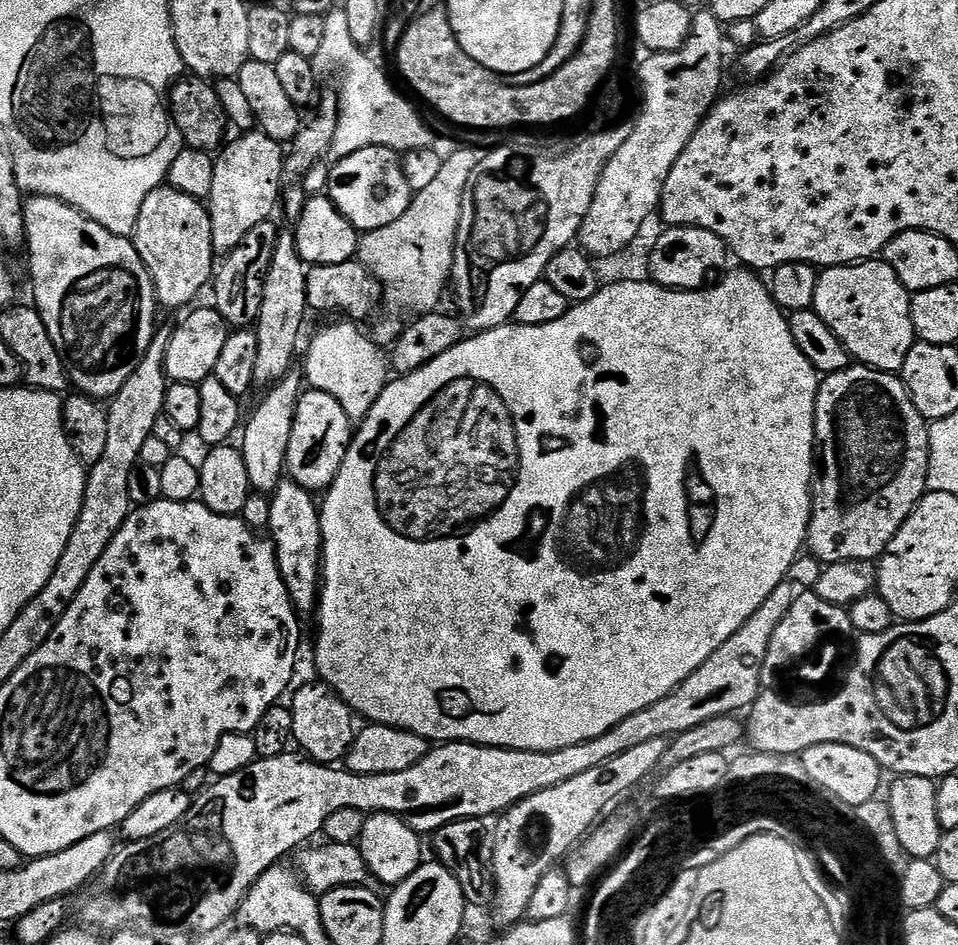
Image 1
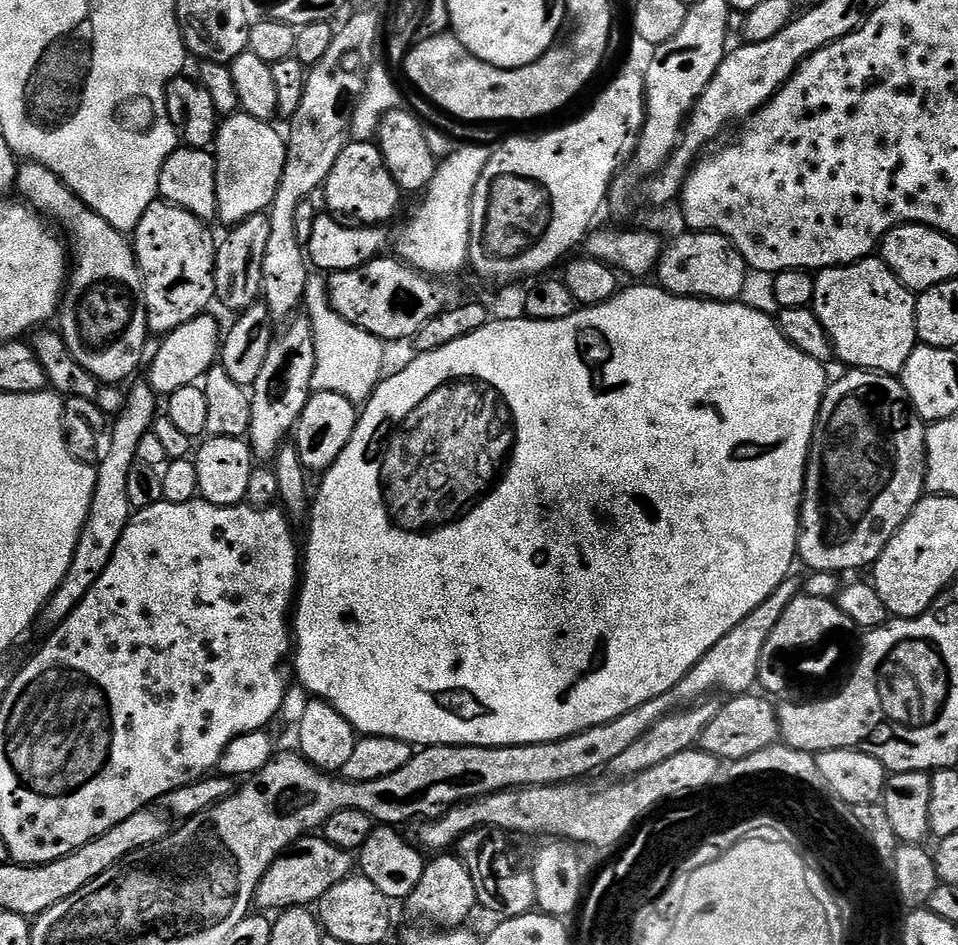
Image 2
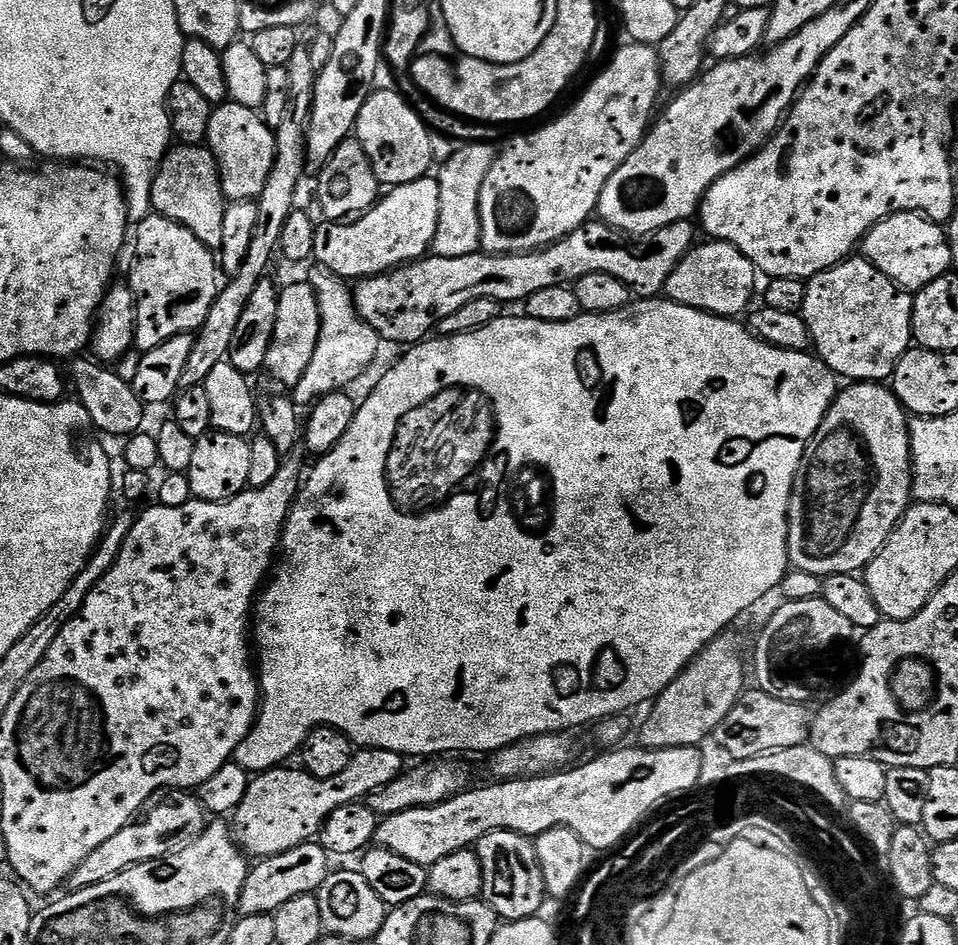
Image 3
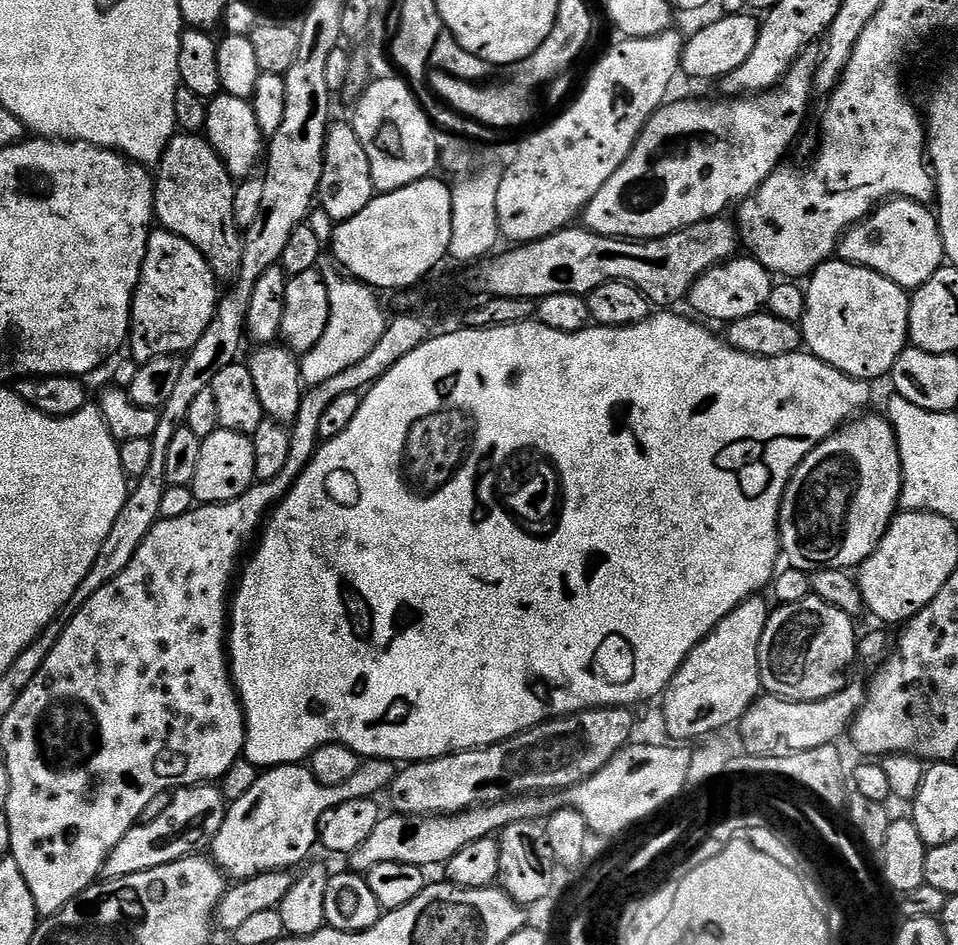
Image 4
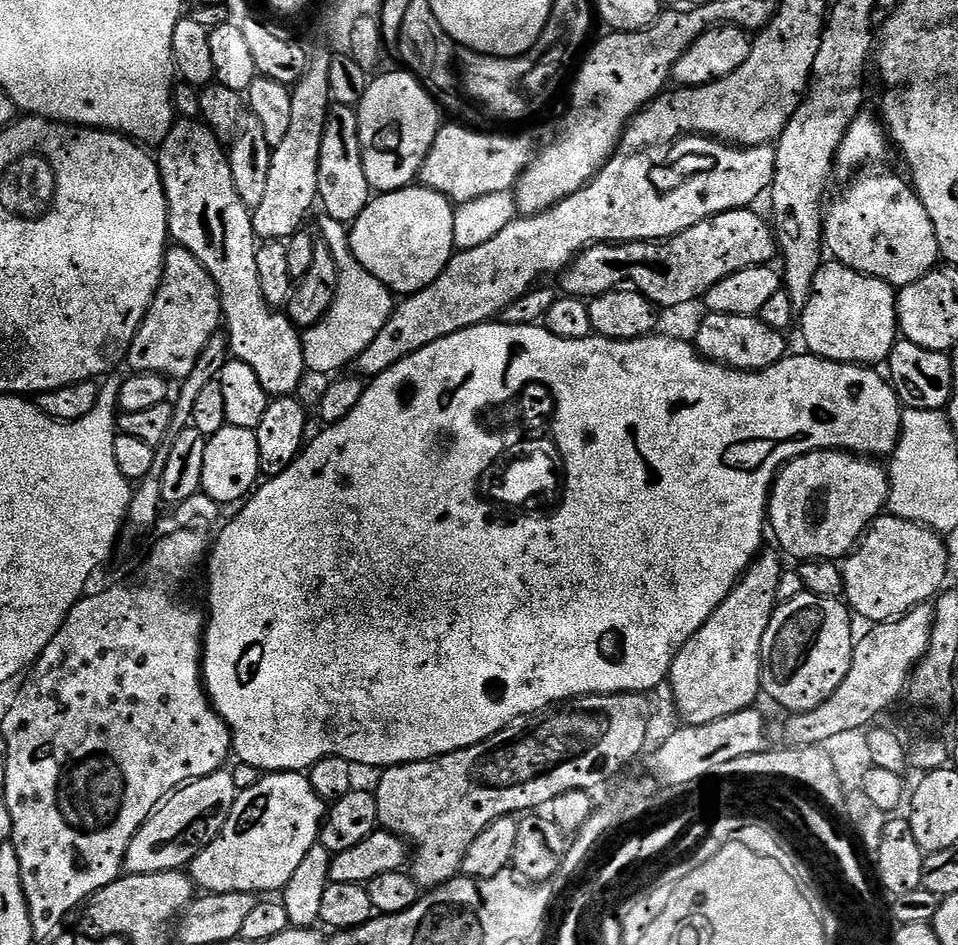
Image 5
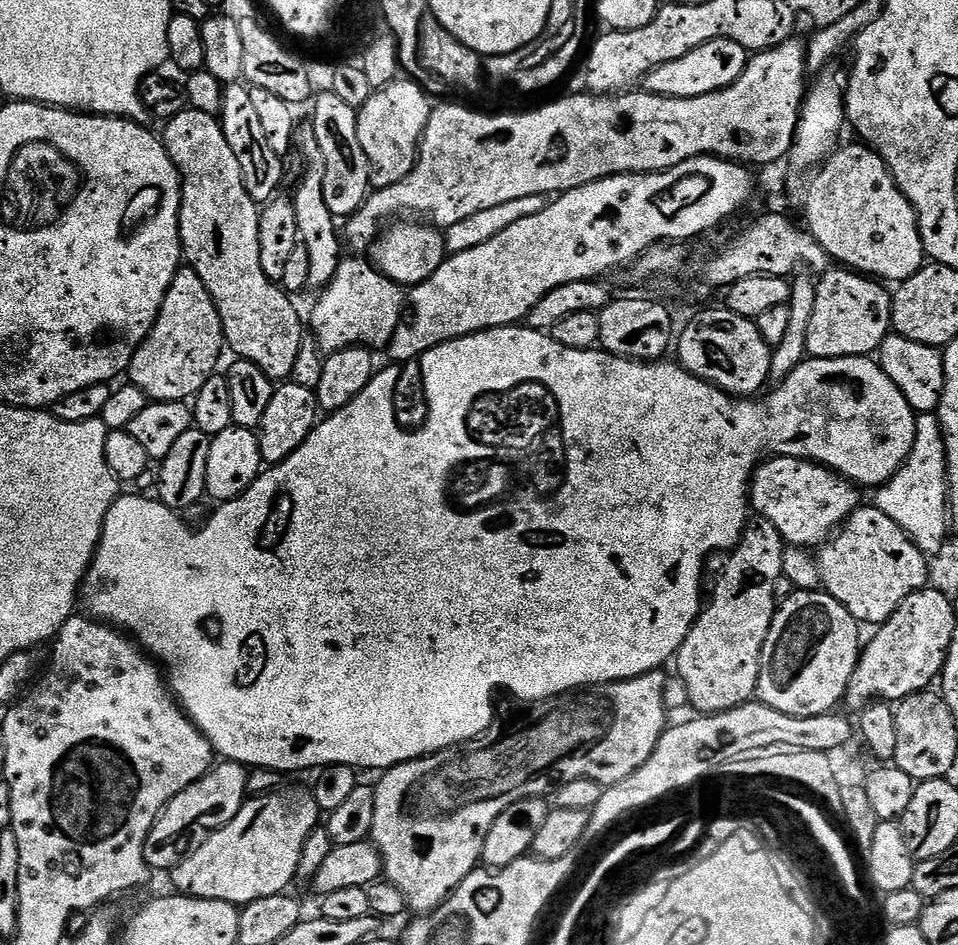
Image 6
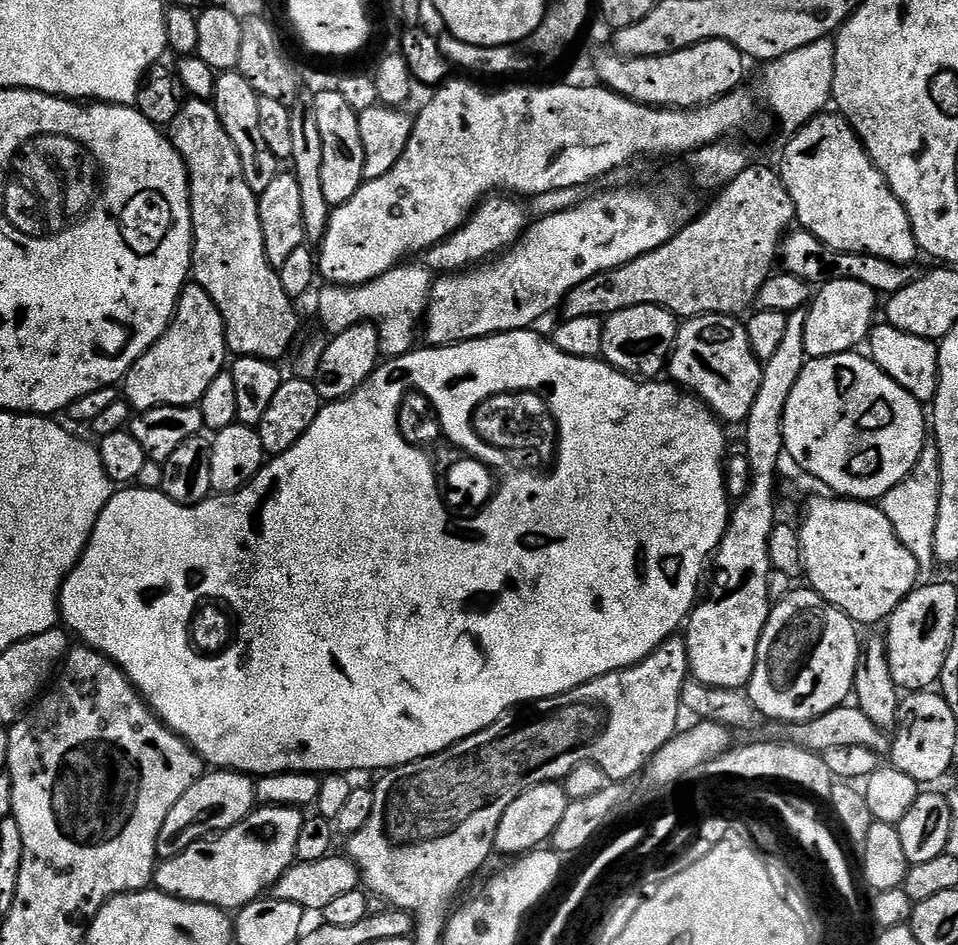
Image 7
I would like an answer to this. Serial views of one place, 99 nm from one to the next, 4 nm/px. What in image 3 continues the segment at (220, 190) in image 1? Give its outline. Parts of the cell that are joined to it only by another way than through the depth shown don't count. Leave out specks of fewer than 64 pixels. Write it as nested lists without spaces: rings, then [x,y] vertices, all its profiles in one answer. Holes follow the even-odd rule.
[[[231,102],[213,107],[206,144],[216,159],[225,201],[259,198],[276,157],[276,134],[263,115],[257,109]]]

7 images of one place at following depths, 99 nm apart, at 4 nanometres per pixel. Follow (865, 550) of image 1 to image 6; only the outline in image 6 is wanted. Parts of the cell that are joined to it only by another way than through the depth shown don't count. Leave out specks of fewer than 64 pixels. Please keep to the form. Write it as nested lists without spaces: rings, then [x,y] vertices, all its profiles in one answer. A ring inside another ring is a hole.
[[[773,456],[767,462],[761,463],[752,476],[750,508],[757,517],[774,522],[774,527],[778,534],[782,534],[785,545],[812,550],[823,545],[861,507],[860,492],[861,489],[851,480],[844,479],[839,472],[833,472],[823,464],[813,464],[811,460],[799,460],[793,456]]]

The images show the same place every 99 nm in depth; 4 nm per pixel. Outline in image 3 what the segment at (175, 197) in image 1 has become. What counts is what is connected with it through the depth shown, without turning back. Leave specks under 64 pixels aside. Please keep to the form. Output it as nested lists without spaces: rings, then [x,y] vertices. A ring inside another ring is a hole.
[[[150,214],[134,228],[136,257],[132,260],[130,287],[136,295],[135,347],[141,353],[162,346],[175,336],[195,333],[206,322],[210,306],[214,306],[218,283],[218,260],[186,226],[159,214]]]

